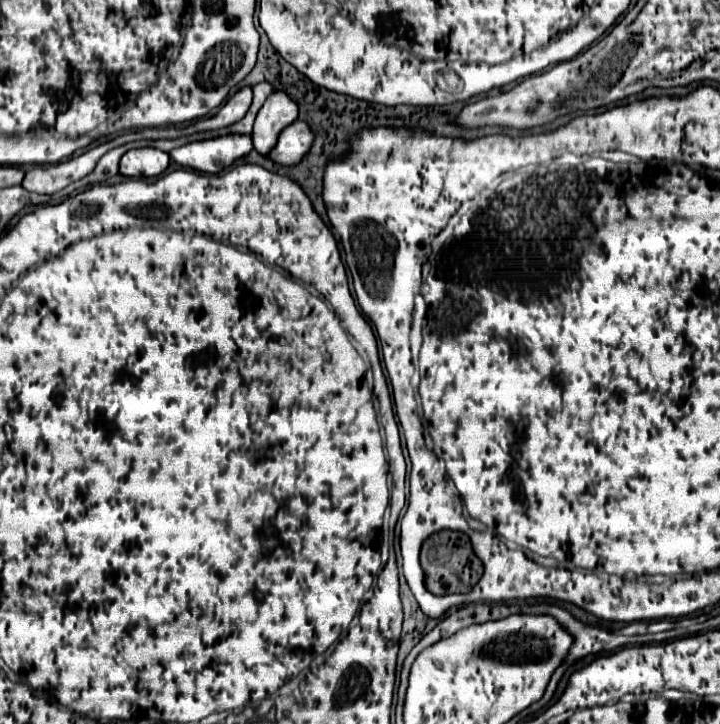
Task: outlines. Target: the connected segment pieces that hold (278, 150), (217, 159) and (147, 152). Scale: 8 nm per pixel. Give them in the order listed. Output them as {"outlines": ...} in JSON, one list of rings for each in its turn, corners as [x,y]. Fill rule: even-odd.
{"outlines":[[[[295,121],[279,133],[277,145],[269,151],[269,159],[281,165],[295,165],[309,151],[313,133],[305,121]]],[[[229,133],[205,141],[187,143],[179,149],[173,149],[169,155],[175,163],[183,167],[191,167],[195,171],[205,173],[221,173],[237,159],[249,155],[251,149],[253,149],[251,135]]],[[[131,149],[121,159],[121,175],[127,177],[155,177],[169,167],[169,155],[159,149]]]]}

